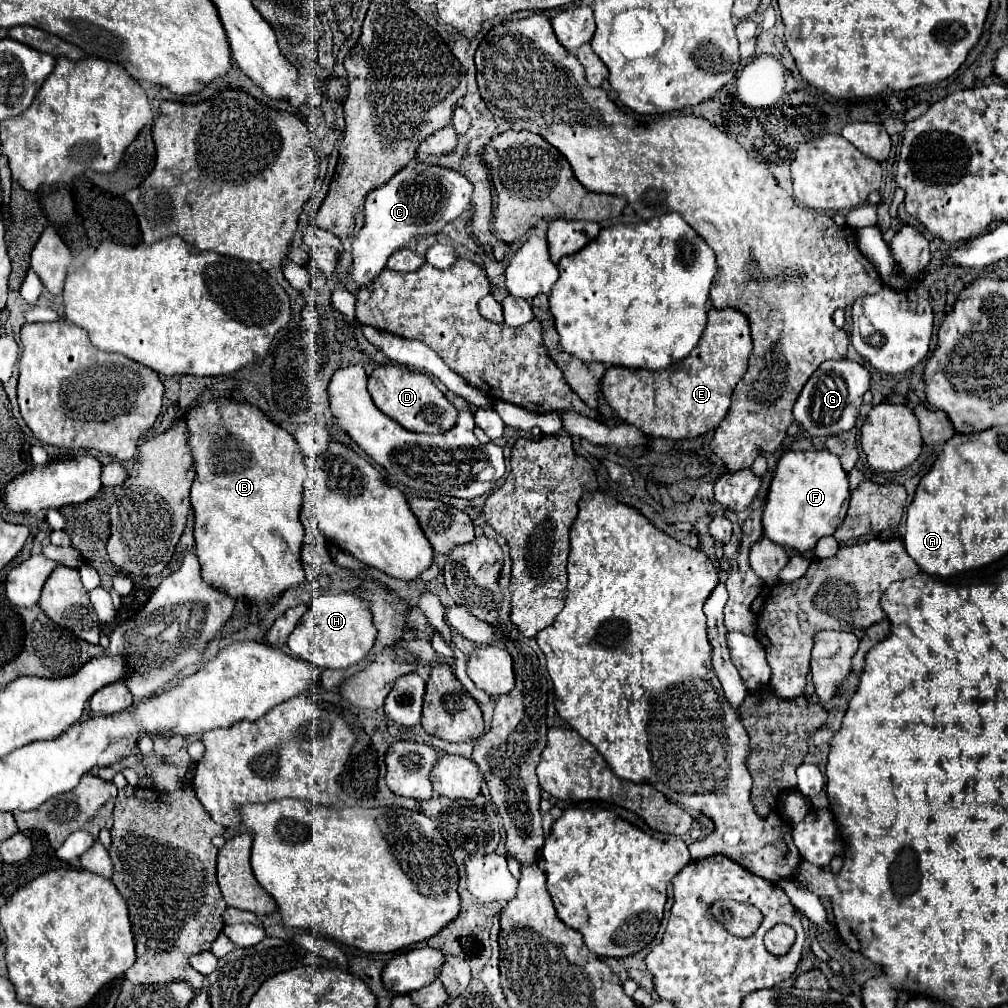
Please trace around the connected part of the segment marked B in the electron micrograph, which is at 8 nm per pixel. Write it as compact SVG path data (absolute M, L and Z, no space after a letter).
M216 399L208 405L200 405L196 411L190 411L188 415L188 443L192 449L192 457L194 457L194 469L196 469L196 479L192 483L192 509L194 509L194 551L196 557L200 561L200 571L202 571L202 579L210 585L216 587L218 591L228 591L228 595L232 595L234 601L250 601L250 603L266 603L272 599L282 597L288 589L294 589L298 585L302 585L306 581L306 573L304 573L304 565L302 565L302 541L304 541L304 529L302 523L298 519L300 515L300 505L302 505L302 491L304 491L304 479L308 475L308 465L304 463L302 451L298 447L298 443L294 441L294 437L274 425L260 409L248 405L248 403L236 403L236 401L226 401L226 399Z

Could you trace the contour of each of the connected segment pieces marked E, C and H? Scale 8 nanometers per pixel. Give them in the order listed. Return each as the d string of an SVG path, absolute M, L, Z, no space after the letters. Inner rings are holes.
M712 307L708 311L706 331L700 343L696 345L696 349L692 349L692 355L688 355L688 359L682 359L680 363L676 363L676 367L668 367L668 371L628 371L628 367L608 367L602 379L604 383L602 391L608 405L616 411L616 415L622 421L636 425L646 435L666 437L666 439L690 439L690 437L706 435L708 431L714 431L724 419L724 415L728 413L730 395L738 385L738 381L744 377L744 371L748 369L750 351L752 351L752 339L750 339L748 319L732 307L724 307L724 309Z
M418 159L406 165L388 183L374 189L366 197L366 223L352 243L352 281L358 287L372 287L374 279L380 275L394 251L398 251L406 243L414 243L416 237L440 233L446 223L456 219L468 207L470 195L472 183L456 171L442 169L438 165L426 165Z
M326 593L312 599L308 613L300 619L292 635L288 637L288 647L296 657L314 663L318 669L346 669L366 657L376 639L376 629L372 625L372 613L368 603L354 593Z

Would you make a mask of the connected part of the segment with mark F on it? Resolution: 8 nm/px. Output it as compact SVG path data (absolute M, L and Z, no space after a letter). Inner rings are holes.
M826 449L824 451L786 451L776 465L776 471L766 495L766 505L762 511L764 535L772 539L772 543L778 543L780 547L790 547L790 549L796 549L798 553L812 551L818 539L834 535L834 531L846 517L848 501L850 501L848 477L836 455L832 455Z

